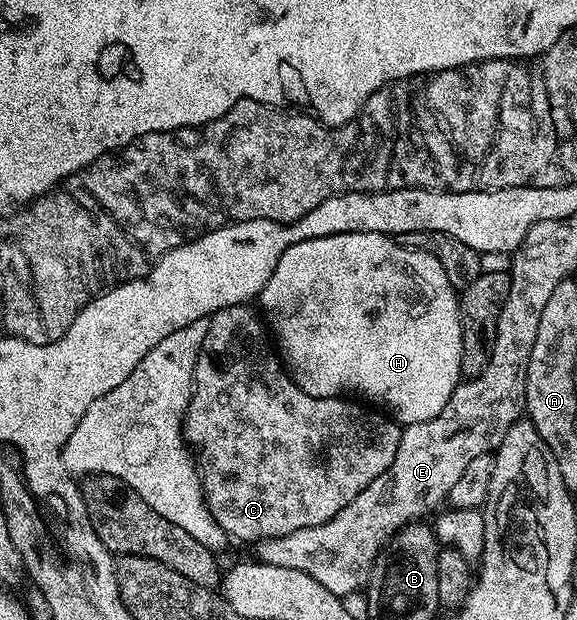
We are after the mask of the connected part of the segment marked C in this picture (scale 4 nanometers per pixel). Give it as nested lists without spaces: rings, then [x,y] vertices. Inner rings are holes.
[[[250,303],[229,306],[217,310],[209,317],[211,325],[209,330],[205,330],[205,342],[201,342],[201,350],[197,354],[191,397],[183,419],[183,439],[187,441],[193,453],[193,459],[199,469],[199,478],[203,482],[207,505],[211,508],[213,518],[227,531],[228,537],[235,539],[236,536],[239,540],[258,542],[293,534],[293,530],[321,526],[332,520],[341,510],[345,510],[345,506],[349,506],[349,502],[353,502],[353,498],[357,498],[357,494],[361,494],[365,486],[369,486],[369,482],[373,482],[378,476],[385,474],[385,470],[389,470],[393,458],[397,458],[397,446],[401,442],[403,428],[386,415],[375,410],[368,410],[362,403],[352,402],[347,398],[313,398],[305,394],[305,390],[301,390],[291,381],[276,349],[269,343],[269,332],[260,313],[251,307]]]

